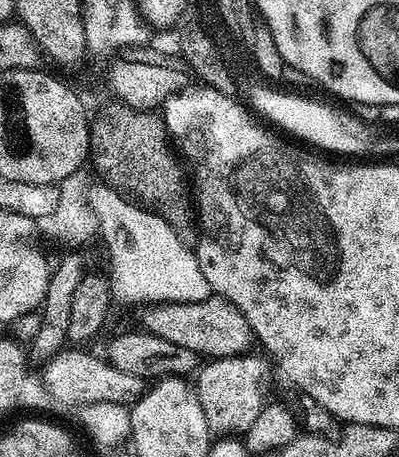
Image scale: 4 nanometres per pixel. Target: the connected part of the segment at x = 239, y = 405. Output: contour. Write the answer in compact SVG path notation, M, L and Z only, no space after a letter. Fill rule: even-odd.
M255 353L204 362L197 372L201 409L205 409L207 428L219 437L239 437L250 429L265 404L263 374L267 367Z

